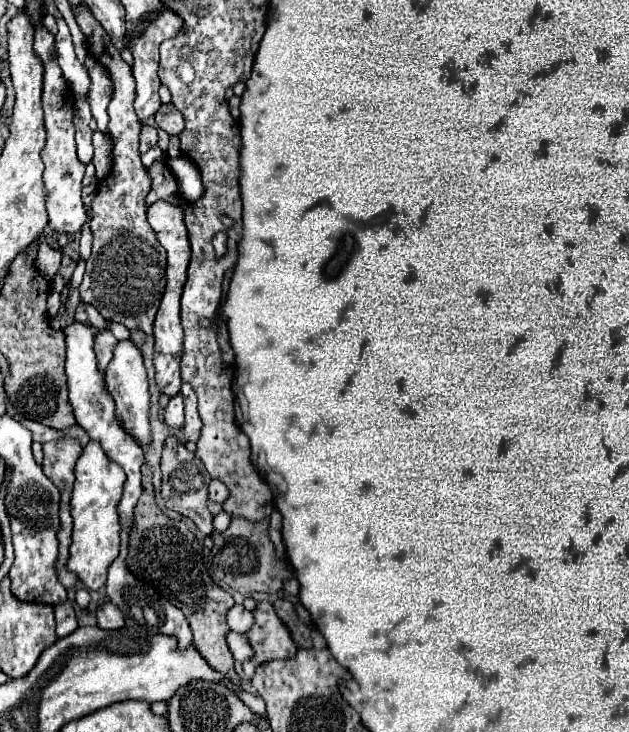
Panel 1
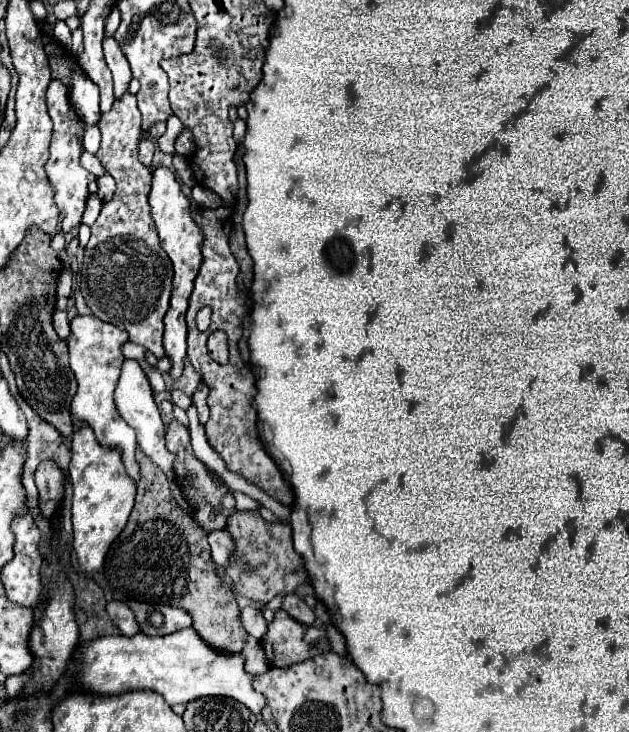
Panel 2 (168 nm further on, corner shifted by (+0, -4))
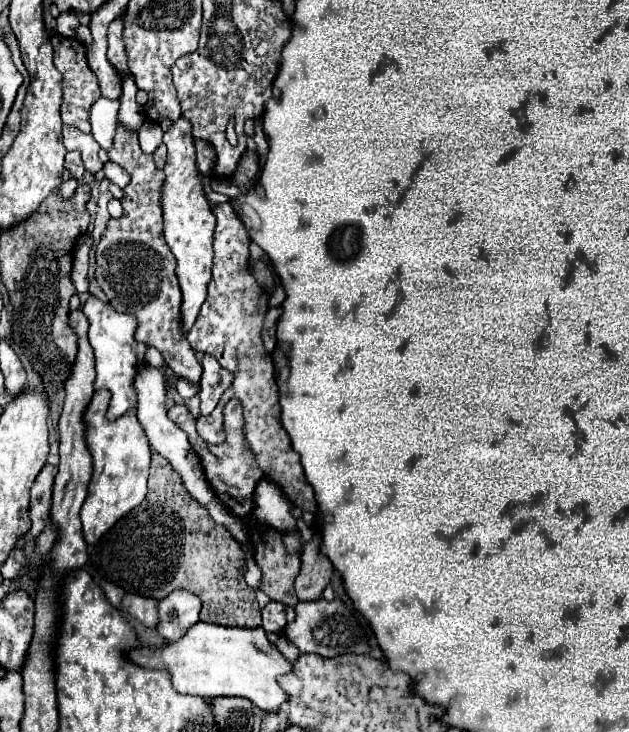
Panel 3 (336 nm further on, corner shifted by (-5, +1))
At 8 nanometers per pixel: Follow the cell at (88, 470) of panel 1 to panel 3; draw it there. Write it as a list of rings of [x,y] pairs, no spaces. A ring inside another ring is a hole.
[[[109,390],[95,392],[85,414],[87,446],[93,450],[91,456],[95,458],[95,474],[91,478],[87,502],[83,504],[81,510],[83,538],[89,546],[93,546],[119,518],[123,518],[123,514],[139,506],[139,502],[143,502],[147,494],[151,444],[135,416],[135,408],[127,410],[127,414],[119,416],[117,420],[107,418],[109,400],[111,400]]]

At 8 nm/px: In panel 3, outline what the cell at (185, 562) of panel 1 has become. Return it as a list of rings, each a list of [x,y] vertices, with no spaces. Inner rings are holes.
[[[153,454],[151,458],[149,492],[145,500],[137,508],[133,508],[127,516],[123,516],[97,542],[97,546],[93,546],[93,550],[89,548],[89,560],[91,556],[97,574],[121,586],[125,592],[135,592],[147,598],[161,600],[171,590],[185,588],[203,600],[203,610],[201,610],[203,622],[221,624],[221,626],[241,626],[241,628],[261,626],[261,608],[255,600],[255,590],[247,586],[243,576],[241,544],[231,536],[227,528],[215,524],[213,518],[207,514],[207,510],[197,500],[191,498],[179,474],[175,474],[175,470],[171,470],[171,464],[159,454]]]

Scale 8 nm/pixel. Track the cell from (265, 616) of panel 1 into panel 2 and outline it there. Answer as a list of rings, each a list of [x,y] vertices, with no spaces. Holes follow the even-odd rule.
[[[276,611],[268,631],[260,641],[264,655],[272,667],[290,667],[314,655],[330,651],[322,627],[306,627],[284,611]]]

